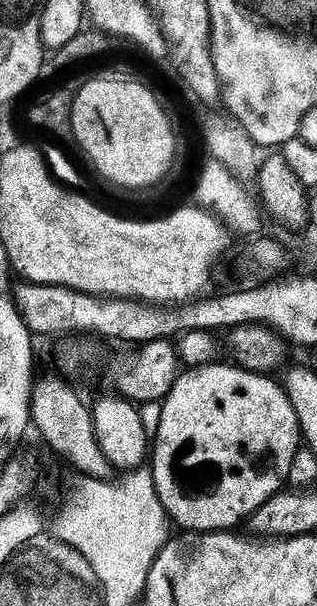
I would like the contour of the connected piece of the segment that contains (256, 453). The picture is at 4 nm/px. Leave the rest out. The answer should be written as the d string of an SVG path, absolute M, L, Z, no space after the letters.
M222 362L206 364L203 367L195 366L187 370L187 373L184 371L178 377L172 386L171 392L162 401L162 406L161 422L153 432L153 455L150 457L149 467L155 479L155 489L159 495L159 501L162 502L168 517L174 523L176 520L180 524L180 529L189 532L225 532L238 529L240 527L238 524L243 519L246 521L251 518L267 499L273 498L288 483L291 467L293 466L293 458L301 447L299 419L297 418L297 410L293 410L293 402L289 402L287 393L283 391L276 381L274 384L267 377L267 374L247 372L245 369L232 366L227 362L226 364L222 364Z

